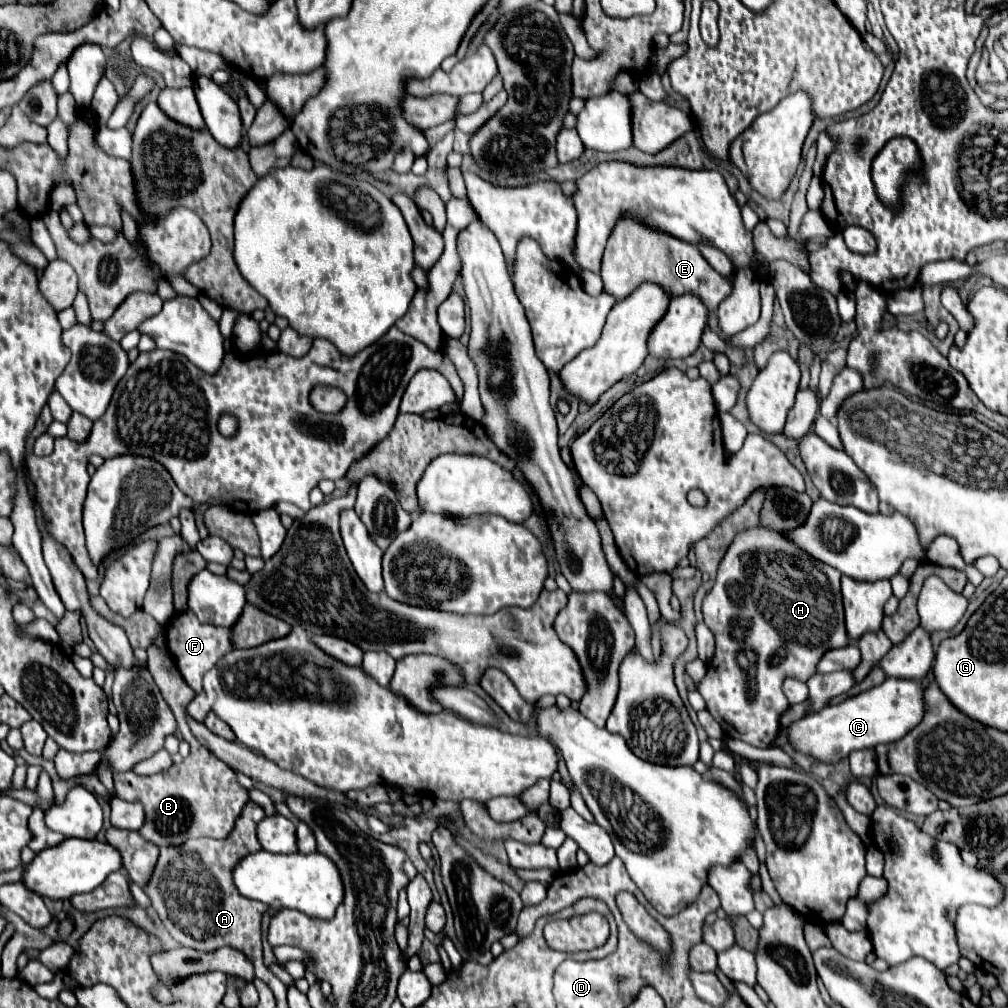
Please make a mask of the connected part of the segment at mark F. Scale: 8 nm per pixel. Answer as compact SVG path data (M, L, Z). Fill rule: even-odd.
M189 610L175 614L167 626L165 626L165 636L167 636L167 648L175 660L177 670L185 678L185 682L199 694L203 690L203 676L215 666L215 662L231 650L231 634L229 628L217 628L217 626L205 626L197 622L195 614L189 614Z

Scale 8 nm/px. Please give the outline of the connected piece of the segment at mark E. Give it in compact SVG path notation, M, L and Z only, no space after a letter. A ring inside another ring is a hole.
M623 216L619 220L607 242L605 256L601 262L601 278L603 290L617 300L627 298L643 282L653 282L661 286L669 294L669 298L677 298L683 294L693 294L701 298L701 302L709 306L711 312L715 312L719 302L731 292L729 280L717 274L705 262L697 246L681 242L661 232L653 232L631 216Z

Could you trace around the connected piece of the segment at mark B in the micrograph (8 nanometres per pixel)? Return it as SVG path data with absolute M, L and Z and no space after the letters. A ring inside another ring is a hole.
M181 718L177 722L179 722L179 732L181 732L183 740L187 740L191 744L191 754L181 764L173 764L167 772L153 774L153 776L137 776L135 772L113 774L117 798L127 800L127 802L139 802L145 808L145 822L139 828L139 834L157 846L183 846L189 838L203 838L203 836L225 838L233 830L233 824L235 824L237 816L241 814L241 808L249 800L247 790L237 782L233 770L223 760L213 756L211 750L207 750L191 734L185 718Z

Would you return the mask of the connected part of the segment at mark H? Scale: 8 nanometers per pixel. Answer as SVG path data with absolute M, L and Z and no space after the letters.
M749 528L741 534L735 536L733 544L729 546L727 554L723 556L721 564L719 564L719 572L717 572L717 580L715 586L711 588L711 592L705 594L703 598L703 620L707 624L707 628L715 634L715 654L711 658L711 662L707 664L707 674L699 684L699 692L703 696L703 700L707 702L707 710L711 712L711 716L721 724L723 734L735 740L743 740L751 746L757 748L767 748L769 742L777 736L779 730L779 716L781 712L785 712L789 708L789 702L783 694L783 680L787 676L795 678L795 680L809 680L815 674L815 666L817 666L817 658L821 658L821 654L825 654L825 650L831 648L841 648L849 644L849 638L845 634L845 620L843 620L843 604L841 604L841 588L839 588L839 580L841 580L841 572L837 572L835 568L823 564L823 562L815 562L809 554L805 554L803 550L799 550L797 546L793 546L789 540L785 540L783 534L771 530L771 528Z

